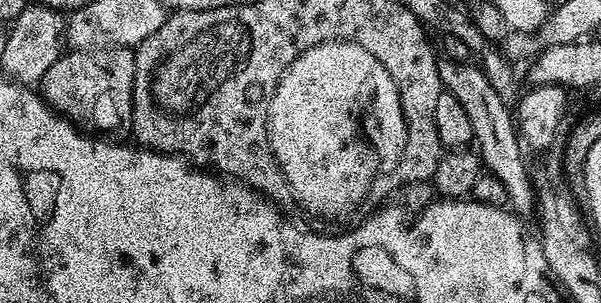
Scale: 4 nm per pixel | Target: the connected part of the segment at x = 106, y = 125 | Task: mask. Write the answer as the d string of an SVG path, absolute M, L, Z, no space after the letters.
M129 48L67 50L45 70L41 95L52 112L70 120L88 134L115 134L119 128L119 108L115 100L130 101L135 81L135 53Z

